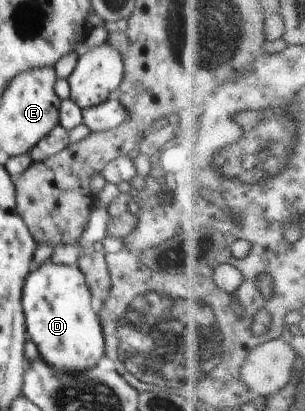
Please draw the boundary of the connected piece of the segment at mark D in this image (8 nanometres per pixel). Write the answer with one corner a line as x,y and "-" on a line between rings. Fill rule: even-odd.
51,259
44,261
40,267
32,267
26,275
22,287
22,311
28,336
38,349
43,361
52,369
66,373
87,371
95,367
104,355
104,335
99,315
92,310
91,290
87,287
85,276
77,265
58,265

